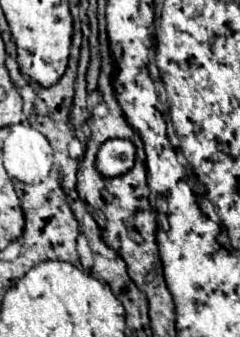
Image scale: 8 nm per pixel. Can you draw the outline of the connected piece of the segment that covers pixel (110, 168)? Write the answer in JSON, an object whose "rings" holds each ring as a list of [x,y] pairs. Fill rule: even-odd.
{"rings":[[[109,139],[101,145],[95,167],[107,179],[123,175],[135,163],[135,147],[127,139]]]}

